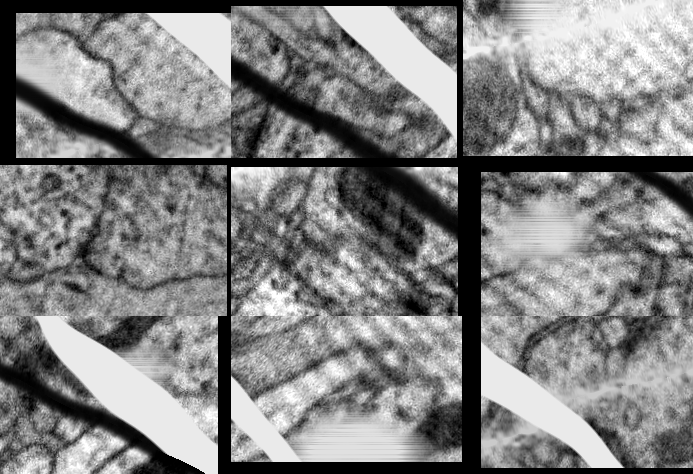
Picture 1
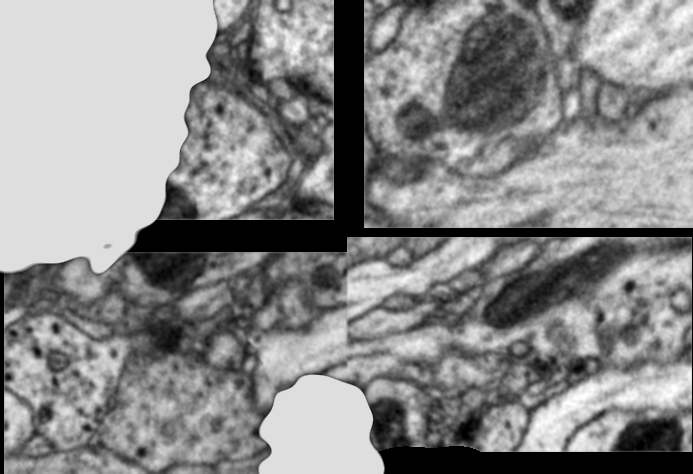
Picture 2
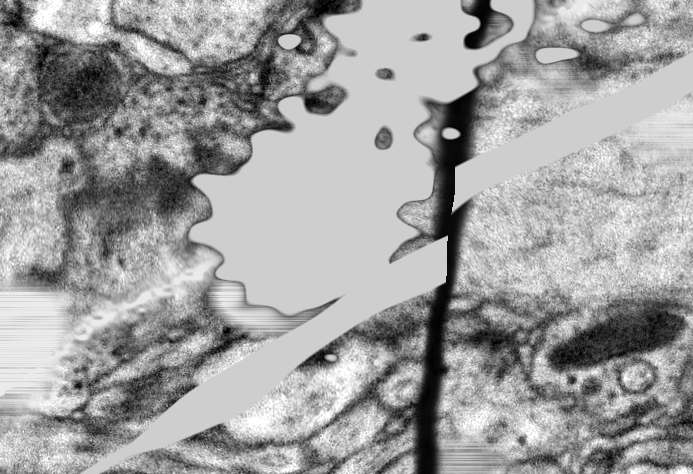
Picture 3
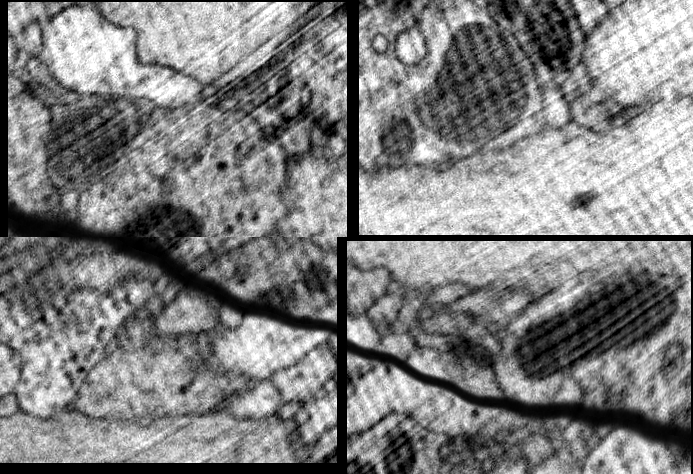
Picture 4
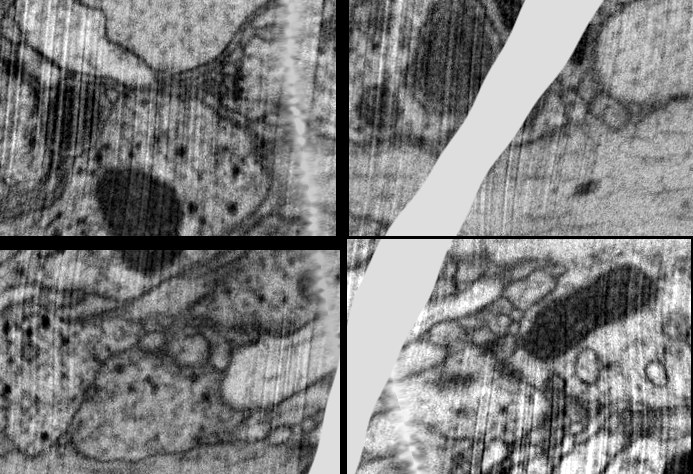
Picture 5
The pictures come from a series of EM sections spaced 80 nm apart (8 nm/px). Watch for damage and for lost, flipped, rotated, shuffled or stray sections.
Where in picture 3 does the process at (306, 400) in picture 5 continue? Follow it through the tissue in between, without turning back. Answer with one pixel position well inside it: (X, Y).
(354, 433)

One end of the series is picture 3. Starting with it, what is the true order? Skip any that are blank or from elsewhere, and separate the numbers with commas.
3, 4, 5, 2, 1

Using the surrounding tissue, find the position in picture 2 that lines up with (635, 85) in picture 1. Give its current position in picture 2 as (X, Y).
(666, 81)

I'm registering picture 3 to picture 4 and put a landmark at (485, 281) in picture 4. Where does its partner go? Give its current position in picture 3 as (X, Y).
(513, 286)

